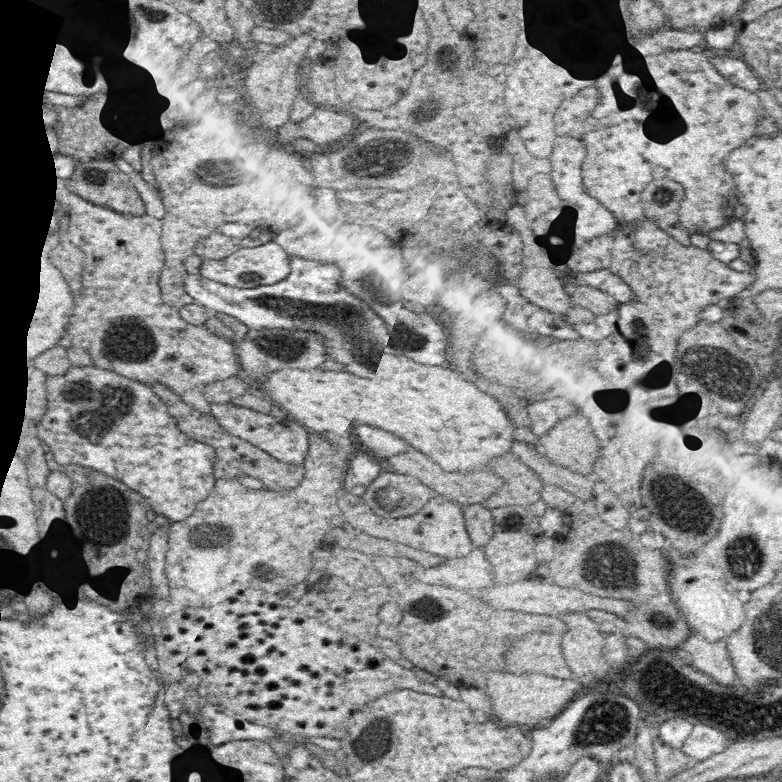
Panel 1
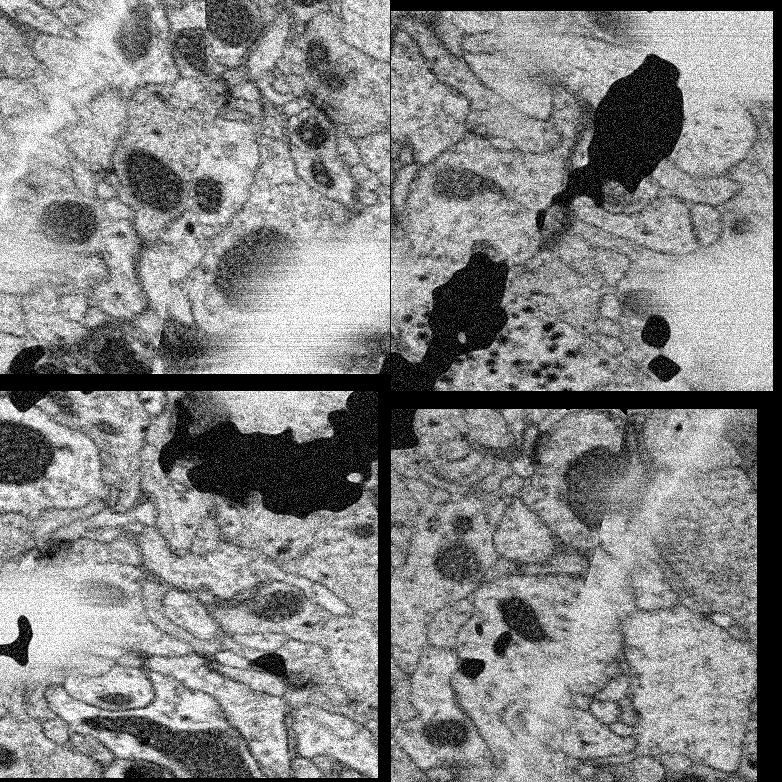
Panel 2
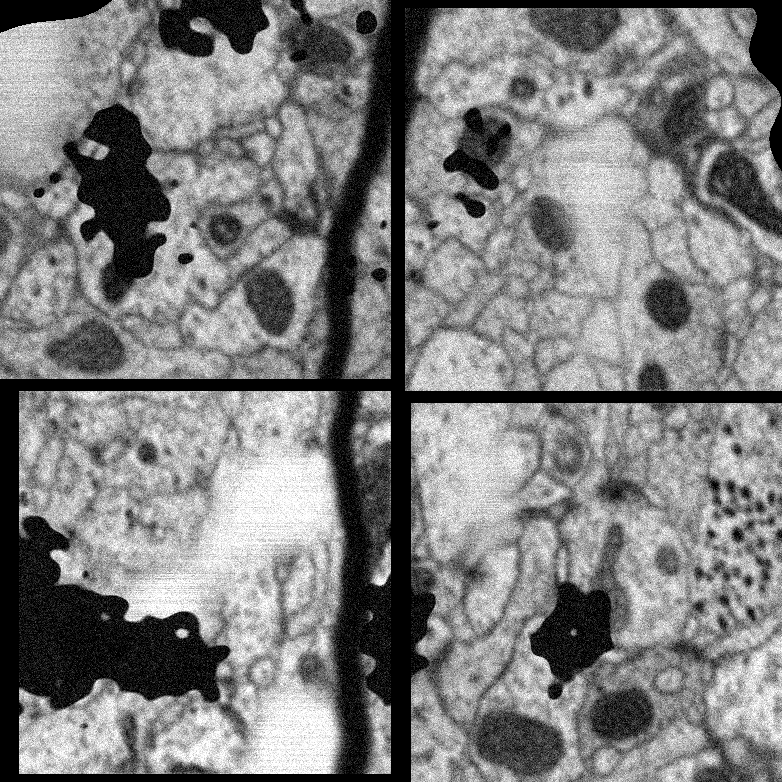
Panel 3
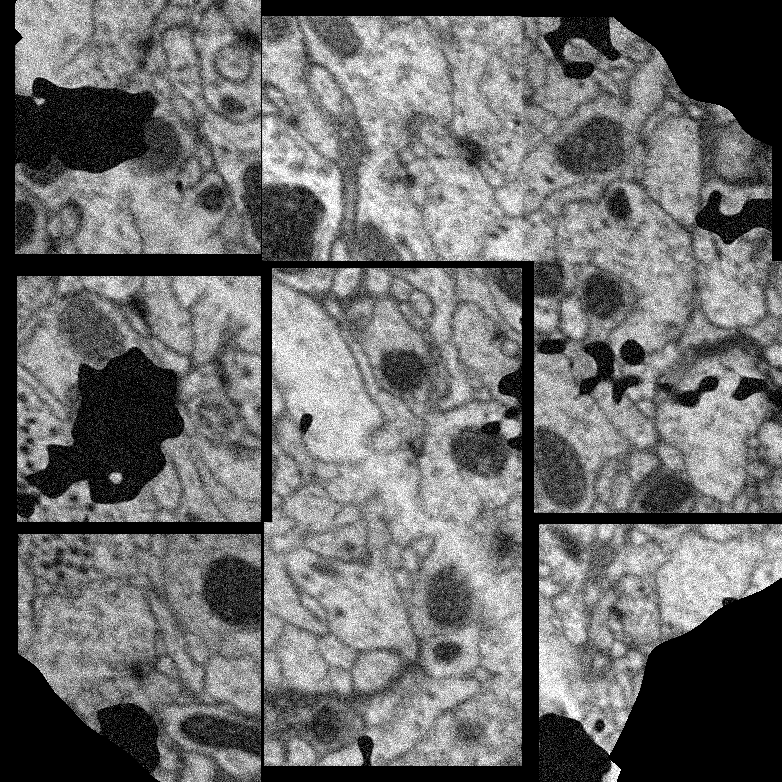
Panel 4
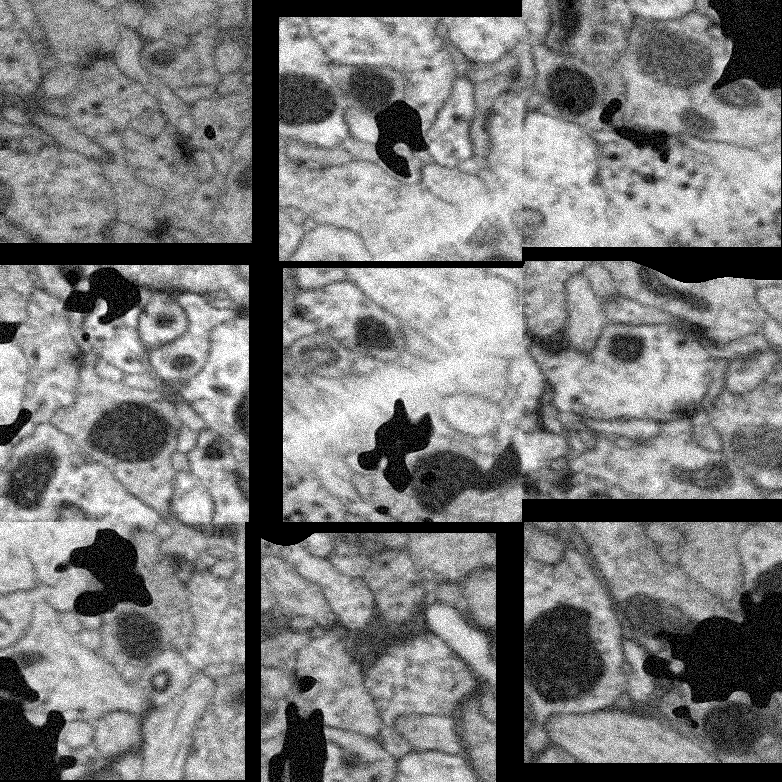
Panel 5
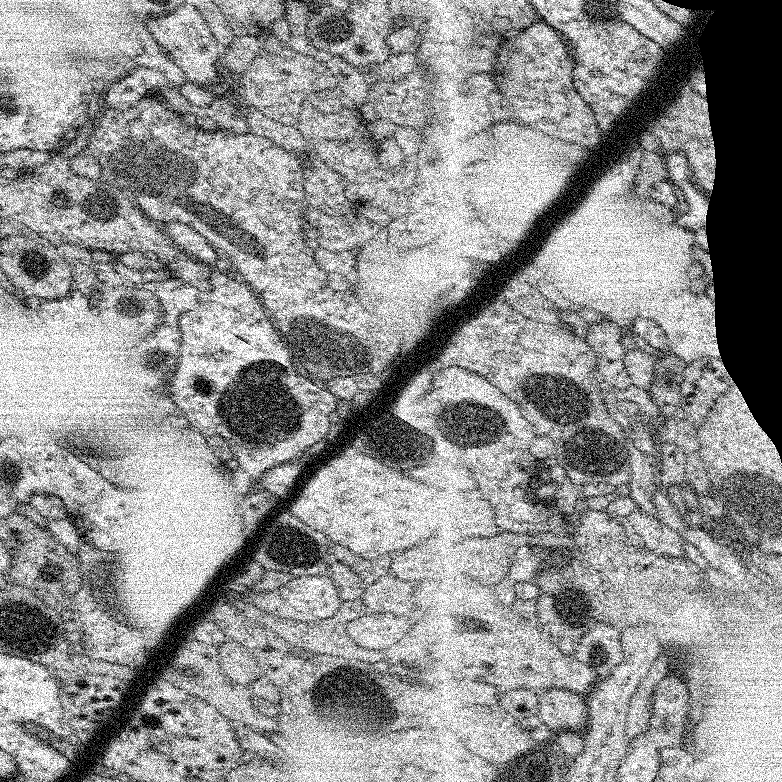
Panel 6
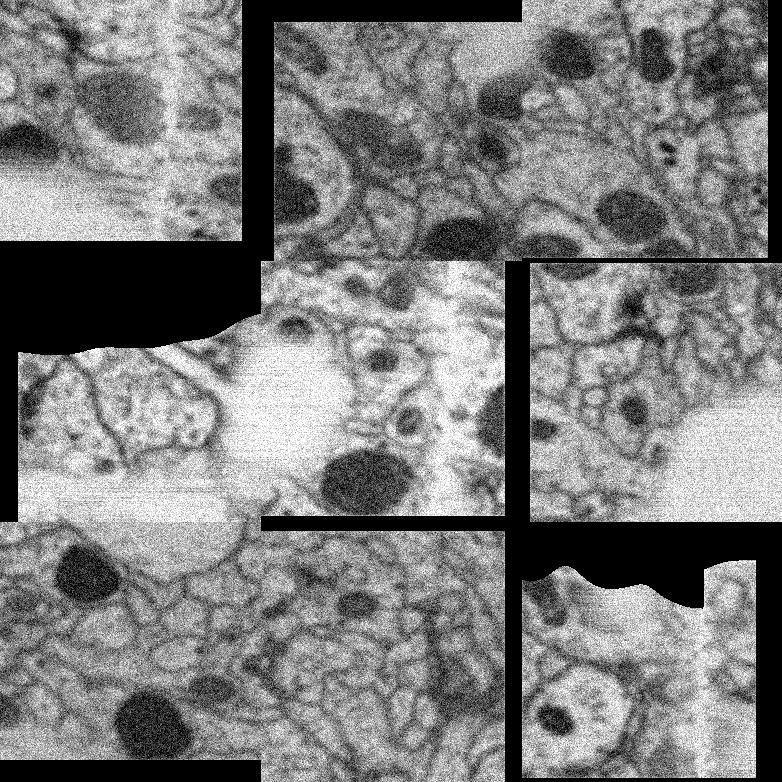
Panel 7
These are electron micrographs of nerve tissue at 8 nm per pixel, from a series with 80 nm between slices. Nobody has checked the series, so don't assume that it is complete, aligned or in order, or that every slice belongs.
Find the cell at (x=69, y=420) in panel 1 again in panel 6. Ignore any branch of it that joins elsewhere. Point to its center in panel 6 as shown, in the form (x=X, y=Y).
(x=111, y=519)

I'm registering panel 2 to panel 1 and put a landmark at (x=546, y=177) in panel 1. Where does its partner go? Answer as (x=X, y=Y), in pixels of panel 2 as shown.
(x=412, y=687)

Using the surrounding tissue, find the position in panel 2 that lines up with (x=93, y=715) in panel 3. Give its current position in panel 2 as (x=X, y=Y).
(x=130, y=400)

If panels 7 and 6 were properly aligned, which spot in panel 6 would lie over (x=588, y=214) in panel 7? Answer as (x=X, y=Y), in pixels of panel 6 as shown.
(x=514, y=390)

